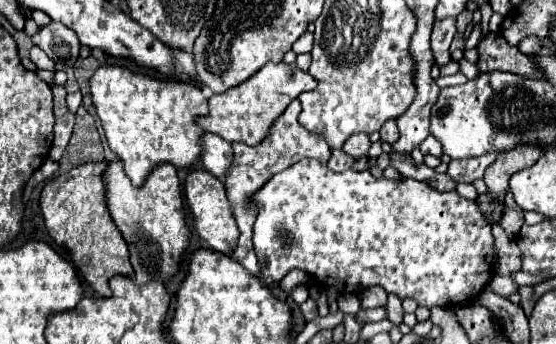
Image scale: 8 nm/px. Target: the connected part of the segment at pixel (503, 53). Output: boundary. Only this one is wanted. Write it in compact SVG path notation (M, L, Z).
M488 32L480 44L478 50L478 70L480 72L492 72L492 70L506 70L506 72L520 72L524 76L540 76L526 54L518 50L518 46L510 46L502 34Z

